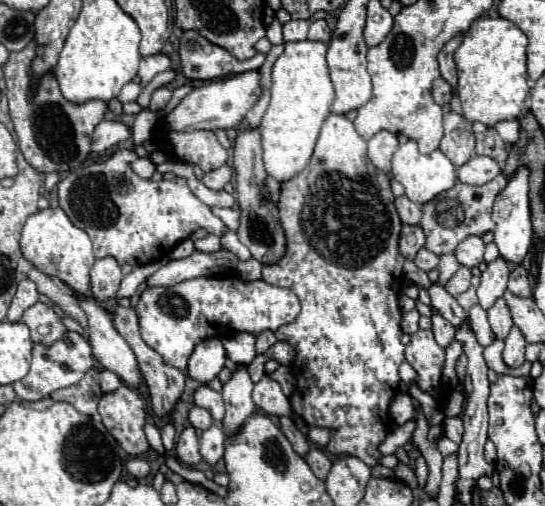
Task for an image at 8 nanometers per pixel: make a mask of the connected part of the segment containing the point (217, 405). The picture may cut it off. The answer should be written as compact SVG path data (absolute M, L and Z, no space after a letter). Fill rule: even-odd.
M202 385L202 387L198 387L194 391L194 403L198 407L208 409L216 423L220 423L224 419L224 401L222 401L222 395L218 391L210 389L208 385Z

